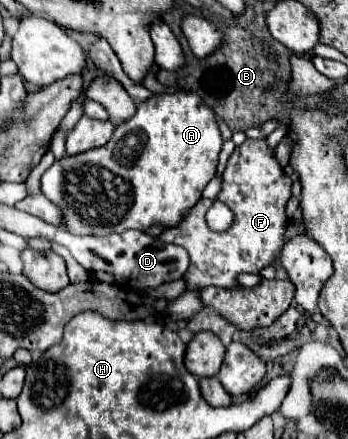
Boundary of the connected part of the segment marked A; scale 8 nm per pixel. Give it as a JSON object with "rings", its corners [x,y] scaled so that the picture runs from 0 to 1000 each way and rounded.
{"rings":[[[534,205],[443,214],[397,241],[385,269],[328,296],[305,333],[155,369],[121,396],[121,442],[178,478],[207,533],[305,538],[374,519],[420,524],[437,510],[494,519],[615,405],[638,328],[615,251],[569,219]]]}

